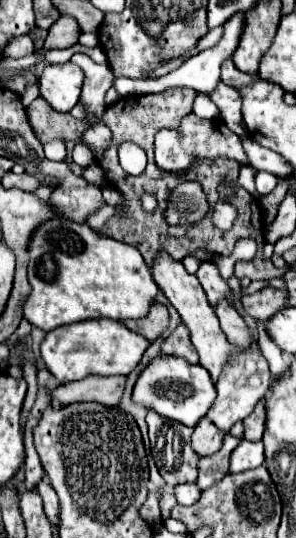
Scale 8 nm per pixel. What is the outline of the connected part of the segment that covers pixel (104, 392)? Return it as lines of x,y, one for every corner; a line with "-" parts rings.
87,377
81,381
73,381
73,383
65,383
61,387
57,387
55,391
51,391
51,399
61,403
61,405
69,405
75,401
95,401
107,407
117,407
123,391
125,391
125,383
127,377

